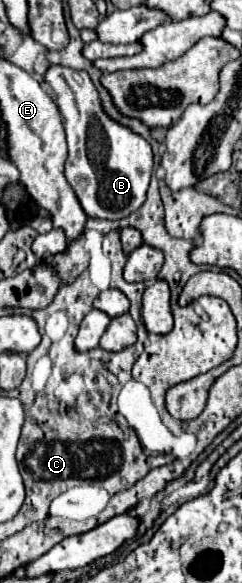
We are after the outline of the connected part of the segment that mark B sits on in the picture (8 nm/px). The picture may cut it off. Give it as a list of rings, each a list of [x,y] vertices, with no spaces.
[[[51,66],[43,82],[49,86],[63,116],[69,156],[65,174],[89,218],[121,220],[139,210],[145,202],[153,172],[153,152],[147,140],[129,128],[113,122],[101,108],[99,94],[87,72]]]

